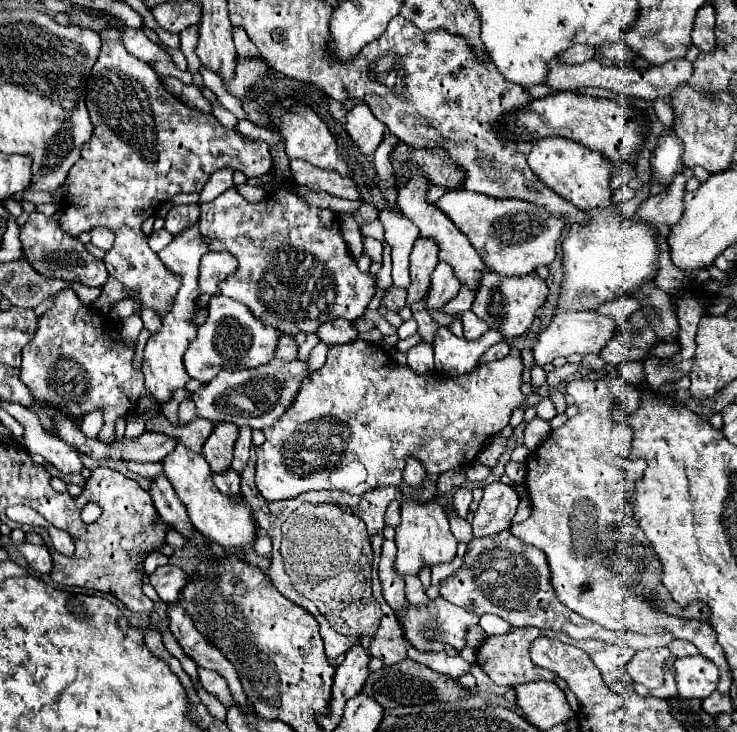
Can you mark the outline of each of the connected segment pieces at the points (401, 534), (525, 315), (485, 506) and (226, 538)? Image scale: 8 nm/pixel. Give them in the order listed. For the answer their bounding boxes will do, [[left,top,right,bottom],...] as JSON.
[[395,498,457,576],[473,272,547,338],[471,482,519,538],[163,440,255,550]]

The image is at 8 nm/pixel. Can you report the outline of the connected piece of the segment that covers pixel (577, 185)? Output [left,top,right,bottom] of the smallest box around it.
[529,137,613,210]

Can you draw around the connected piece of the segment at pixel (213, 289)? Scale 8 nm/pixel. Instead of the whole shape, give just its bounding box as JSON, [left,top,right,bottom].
[199,252,237,294]

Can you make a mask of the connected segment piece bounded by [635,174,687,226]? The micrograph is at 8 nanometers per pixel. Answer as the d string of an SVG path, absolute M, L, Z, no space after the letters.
M677 174L665 194L649 196L645 202L641 202L635 212L639 220L649 224L667 224L667 226L677 224L679 216L683 214L683 190L686 182L687 179L683 174Z

